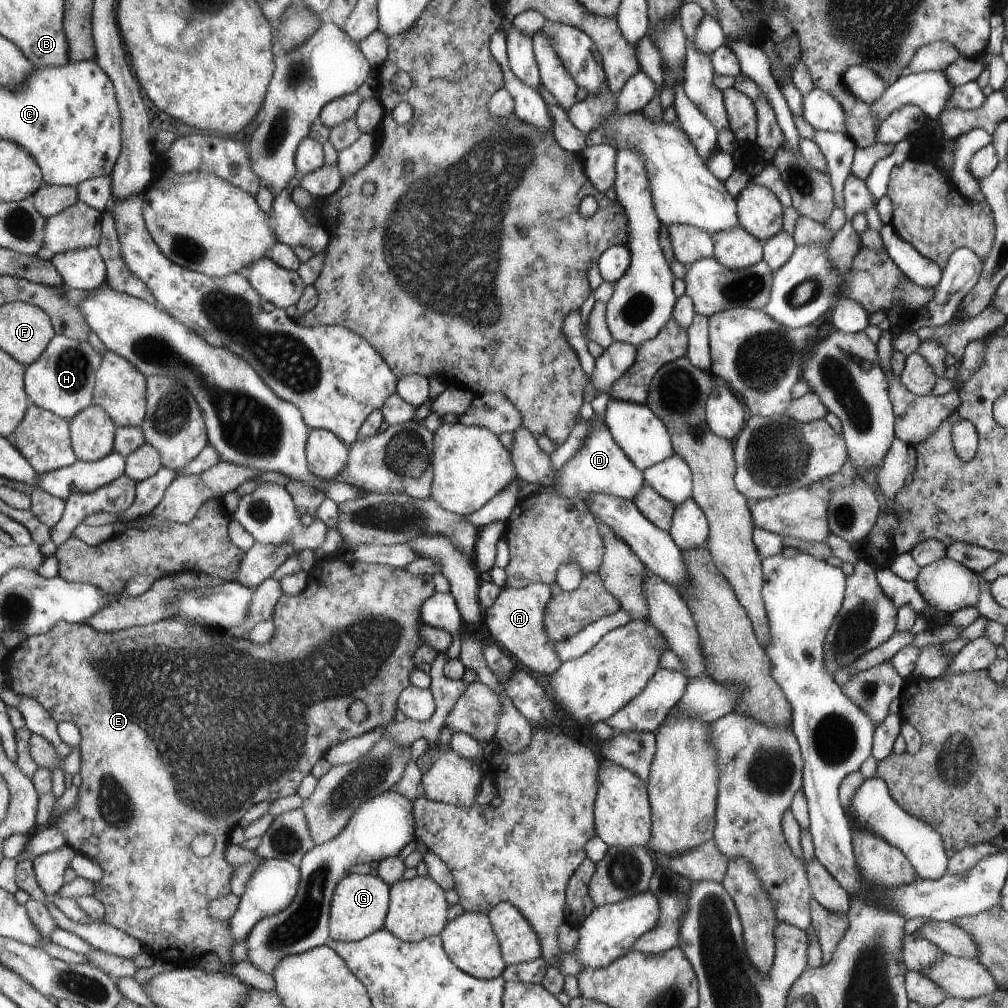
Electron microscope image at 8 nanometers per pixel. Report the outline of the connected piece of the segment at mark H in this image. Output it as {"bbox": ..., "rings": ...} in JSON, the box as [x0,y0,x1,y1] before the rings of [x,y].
{"bbox":[27,335,105,420],"rings":[[[57,335],[42,358],[27,369],[27,389],[32,398],[32,403],[73,420],[84,409],[95,404],[98,372],[100,372],[104,359],[105,356],[102,357],[102,354],[89,341],[74,340],[74,338],[66,335]]]}

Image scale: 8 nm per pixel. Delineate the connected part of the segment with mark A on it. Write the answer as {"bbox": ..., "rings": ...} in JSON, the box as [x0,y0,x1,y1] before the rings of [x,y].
{"bbox":[484,583,562,676],"rings":[[[534,583],[520,589],[504,587],[484,616],[493,638],[516,663],[544,676],[552,676],[562,662],[556,652],[556,641],[546,632],[545,611],[550,598],[553,598],[553,590],[549,584]]]}

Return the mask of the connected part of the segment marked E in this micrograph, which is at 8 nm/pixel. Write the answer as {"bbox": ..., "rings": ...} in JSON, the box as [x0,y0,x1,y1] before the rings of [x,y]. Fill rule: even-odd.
{"bbox":[4,557,436,973],"rings":[[[329,557],[322,558],[322,560],[316,560],[312,573],[308,576],[308,582],[306,584],[306,588],[302,590],[302,592],[296,594],[296,596],[290,596],[288,594],[283,594],[280,596],[280,600],[276,602],[276,606],[274,606],[274,614],[273,621],[274,626],[276,626],[276,632],[274,632],[274,636],[268,640],[268,642],[264,642],[264,644],[256,644],[254,642],[248,642],[248,636],[243,638],[236,638],[236,636],[216,636],[216,634],[222,634],[223,630],[216,627],[208,627],[210,628],[200,628],[198,626],[192,626],[192,624],[186,624],[187,621],[183,619],[177,619],[176,617],[170,617],[168,619],[160,619],[158,622],[154,622],[152,624],[138,626],[138,627],[128,627],[124,630],[119,630],[118,632],[100,632],[96,630],[92,624],[88,622],[83,623],[71,623],[68,621],[60,621],[50,632],[46,632],[46,634],[41,634],[40,636],[32,636],[32,638],[27,638],[20,644],[20,646],[13,650],[13,654],[6,658],[6,662],[4,662],[4,670],[8,672],[12,678],[12,688],[18,692],[18,694],[22,694],[22,696],[30,696],[30,698],[34,698],[34,700],[38,700],[42,706],[46,707],[46,710],[58,720],[58,722],[66,722],[71,721],[75,722],[79,725],[81,729],[81,734],[83,736],[81,744],[79,747],[81,748],[81,753],[83,754],[83,771],[81,772],[84,775],[84,784],[80,788],[79,792],[79,802],[76,804],[76,808],[72,808],[68,814],[62,816],[60,820],[58,820],[56,826],[64,832],[64,836],[68,838],[68,847],[71,851],[75,850],[80,854],[85,854],[89,856],[92,860],[95,860],[102,866],[102,869],[106,870],[106,878],[102,880],[102,882],[96,883],[96,894],[102,902],[105,904],[106,915],[105,921],[107,923],[112,924],[112,926],[116,926],[120,930],[124,930],[128,936],[132,936],[141,942],[142,945],[145,946],[147,951],[151,953],[155,957],[163,957],[164,960],[168,962],[172,962],[175,965],[184,965],[184,963],[189,961],[197,961],[205,954],[216,954],[218,958],[220,958],[221,971],[229,973],[229,969],[234,966],[234,958],[232,958],[232,948],[237,944],[236,940],[234,940],[234,936],[232,936],[232,932],[230,932],[230,926],[228,926],[227,920],[218,920],[218,918],[212,918],[210,916],[210,911],[208,910],[208,906],[210,902],[214,900],[214,898],[218,898],[218,896],[226,896],[226,894],[230,894],[232,892],[232,878],[234,874],[234,866],[229,862],[226,862],[226,858],[224,858],[224,850],[226,850],[226,844],[229,843],[228,834],[239,825],[242,817],[245,816],[245,812],[250,810],[252,806],[257,805],[259,802],[266,800],[275,800],[280,797],[284,798],[284,796],[291,796],[292,794],[296,794],[298,792],[298,788],[300,788],[302,781],[305,780],[306,777],[309,776],[310,773],[313,772],[314,765],[317,764],[318,761],[321,760],[325,754],[336,746],[340,744],[340,742],[344,742],[346,740],[352,739],[356,736],[360,736],[362,734],[366,734],[370,732],[370,730],[374,730],[374,728],[378,728],[378,726],[382,726],[382,724],[388,724],[390,720],[393,720],[396,714],[396,700],[398,696],[400,696],[400,692],[410,684],[410,654],[414,656],[414,652],[420,648],[420,644],[422,644],[422,638],[420,638],[420,634],[418,634],[418,630],[420,630],[420,626],[423,626],[422,622],[420,622],[420,614],[421,607],[425,604],[425,602],[433,596],[436,592],[436,583],[434,582],[434,578],[432,578],[431,574],[421,574],[414,575],[410,574],[406,570],[406,567],[392,567],[388,565],[382,564],[358,564],[358,562],[354,562],[352,566],[346,566],[340,558],[337,557]],[[356,700],[362,700],[364,704],[367,704],[368,707],[368,718],[366,720],[362,720],[362,722],[354,722],[354,720],[350,720],[350,716],[348,716],[348,708],[352,706],[353,702]],[[200,834],[210,834],[214,839],[214,849],[211,854],[208,854],[206,857],[198,857],[192,851],[192,840],[196,838],[196,836],[200,836]]]}

